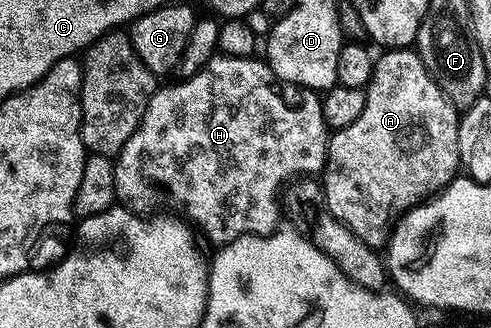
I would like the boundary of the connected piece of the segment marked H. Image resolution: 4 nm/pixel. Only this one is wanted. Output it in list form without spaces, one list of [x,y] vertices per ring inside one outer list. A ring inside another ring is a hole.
[[[214,56],[194,76],[173,81],[173,86],[161,85],[157,89],[146,104],[146,112],[142,116],[138,128],[130,136],[130,140],[126,140],[126,144],[114,158],[113,178],[116,185],[116,198],[127,209],[141,216],[148,216],[153,212],[160,211],[179,212],[189,223],[195,224],[197,227],[200,225],[204,229],[205,236],[210,241],[216,242],[215,244],[233,242],[235,238],[240,238],[244,234],[270,234],[277,229],[279,222],[276,221],[282,218],[282,202],[278,197],[282,187],[295,176],[316,176],[323,171],[324,161],[328,159],[330,131],[322,120],[321,95],[314,90],[305,90],[303,86],[281,82],[276,77],[276,73],[269,68],[267,61],[260,59],[259,62],[258,59],[259,57],[256,56],[251,58]]]

